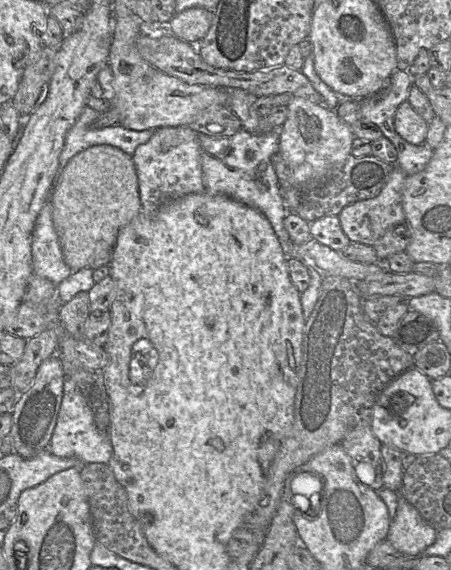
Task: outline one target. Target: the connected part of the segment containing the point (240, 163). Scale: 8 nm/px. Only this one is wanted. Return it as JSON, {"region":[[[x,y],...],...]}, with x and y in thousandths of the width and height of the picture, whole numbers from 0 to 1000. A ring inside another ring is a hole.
{"region":[[[537,225],[523,235],[492,242],[441,235],[441,246],[457,335],[468,342],[506,344],[574,368],[603,395],[636,451],[663,453],[659,432],[630,398],[639,367],[603,286],[603,274],[619,265],[619,226],[561,235]],[[501,261],[512,265],[499,274]],[[548,265],[563,268],[561,279],[548,277]]]}

